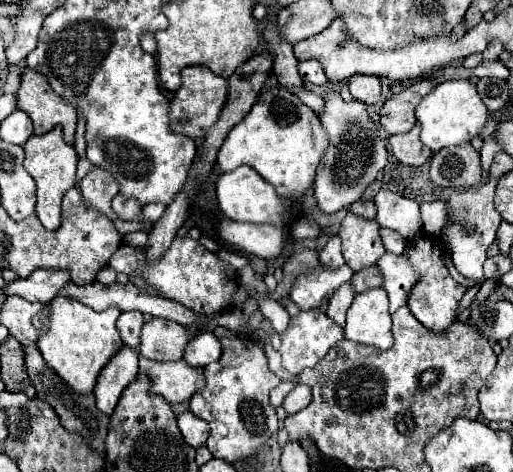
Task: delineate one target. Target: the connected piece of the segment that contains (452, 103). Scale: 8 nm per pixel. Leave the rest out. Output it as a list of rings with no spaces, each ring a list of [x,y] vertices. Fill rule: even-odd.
[[[448,80],[438,84],[430,94],[420,100],[420,104],[416,106],[416,120],[422,126],[420,140],[432,152],[438,152],[446,146],[470,142],[474,136],[478,136],[488,120],[488,110],[470,80]]]

